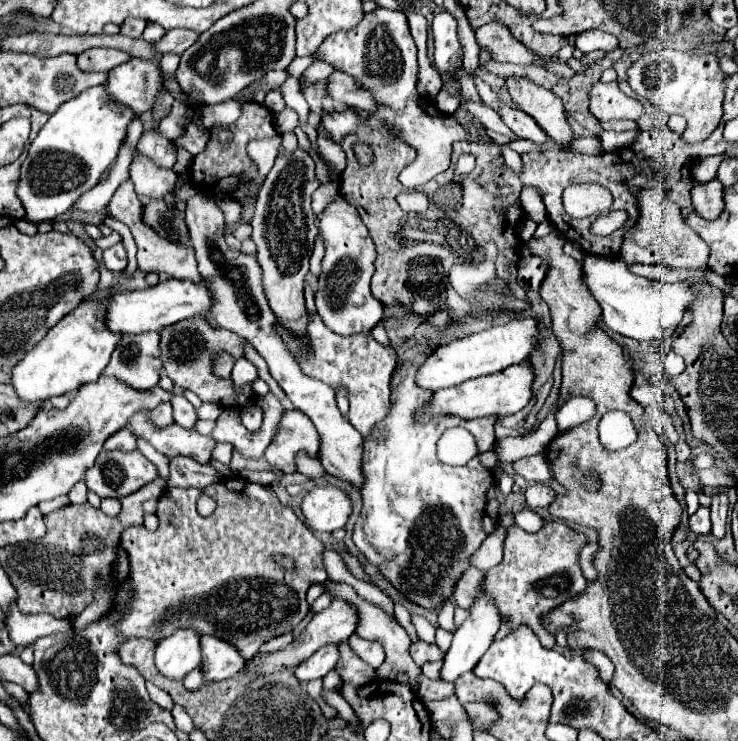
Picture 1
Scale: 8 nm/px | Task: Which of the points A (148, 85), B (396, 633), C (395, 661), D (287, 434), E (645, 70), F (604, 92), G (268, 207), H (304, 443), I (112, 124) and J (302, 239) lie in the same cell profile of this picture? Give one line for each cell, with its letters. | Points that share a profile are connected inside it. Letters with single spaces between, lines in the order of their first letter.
A
B C
D H
E
F
G J
I

